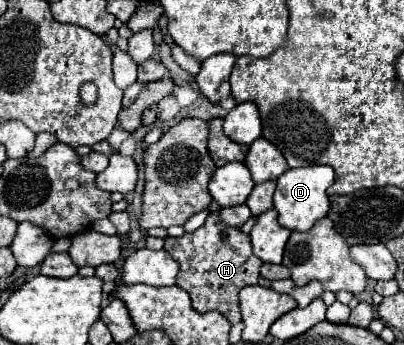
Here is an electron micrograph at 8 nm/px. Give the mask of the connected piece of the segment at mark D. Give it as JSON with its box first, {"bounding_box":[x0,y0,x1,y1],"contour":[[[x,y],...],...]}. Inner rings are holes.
{"bounding_box":[273,166,333,232],"contour":[[[305,166],[305,168],[293,168],[287,170],[287,174],[279,176],[277,190],[273,196],[273,208],[279,212],[279,224],[287,230],[299,230],[307,232],[319,222],[319,218],[327,216],[329,210],[329,198],[327,188],[333,184],[333,170],[331,166]]]}

